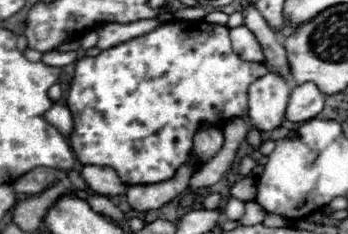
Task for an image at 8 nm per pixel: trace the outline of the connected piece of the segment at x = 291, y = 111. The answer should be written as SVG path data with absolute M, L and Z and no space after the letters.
M311 82L295 86L291 92L291 100L287 106L285 118L297 124L303 124L311 118L315 118L325 106L325 94L319 92L319 88Z

